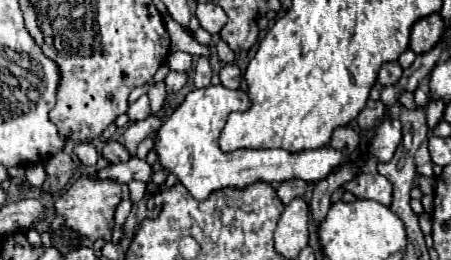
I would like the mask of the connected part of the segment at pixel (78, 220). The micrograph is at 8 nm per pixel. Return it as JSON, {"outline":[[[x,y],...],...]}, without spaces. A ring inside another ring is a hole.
{"outline":[[[88,173],[88,175],[80,175],[72,183],[72,187],[56,201],[56,213],[62,213],[66,217],[66,225],[86,235],[88,239],[110,241],[110,227],[108,227],[110,217],[114,215],[116,205],[128,197],[130,195],[128,195],[126,183],[118,183],[114,179],[98,179],[96,173]]]}

